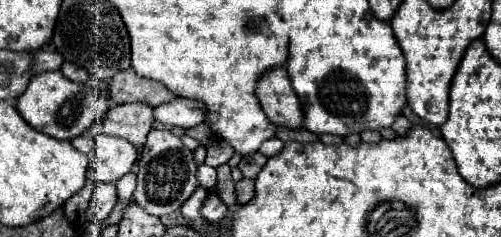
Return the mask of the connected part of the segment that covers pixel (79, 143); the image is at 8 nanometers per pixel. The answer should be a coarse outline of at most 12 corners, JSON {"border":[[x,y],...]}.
{"border":[[89,136],[73,138],[77,150],[93,158],[93,138]]}

